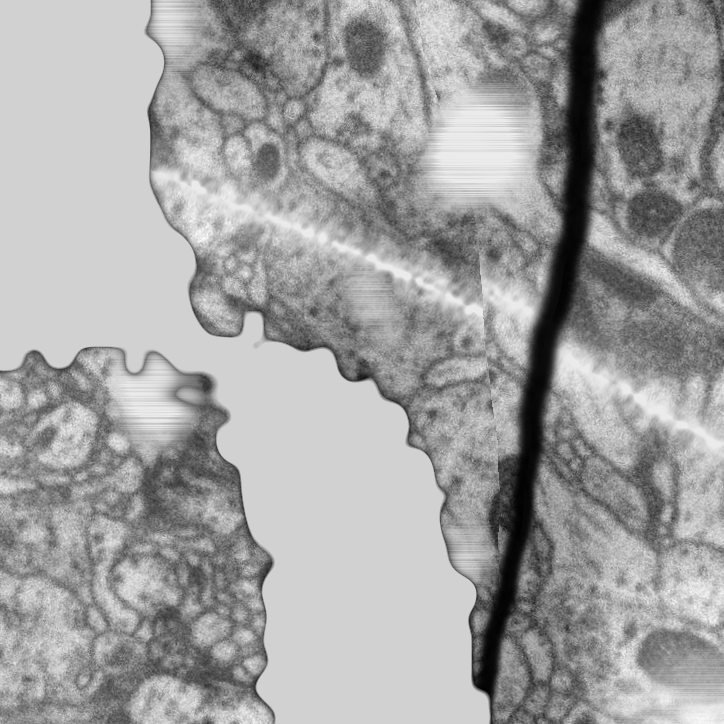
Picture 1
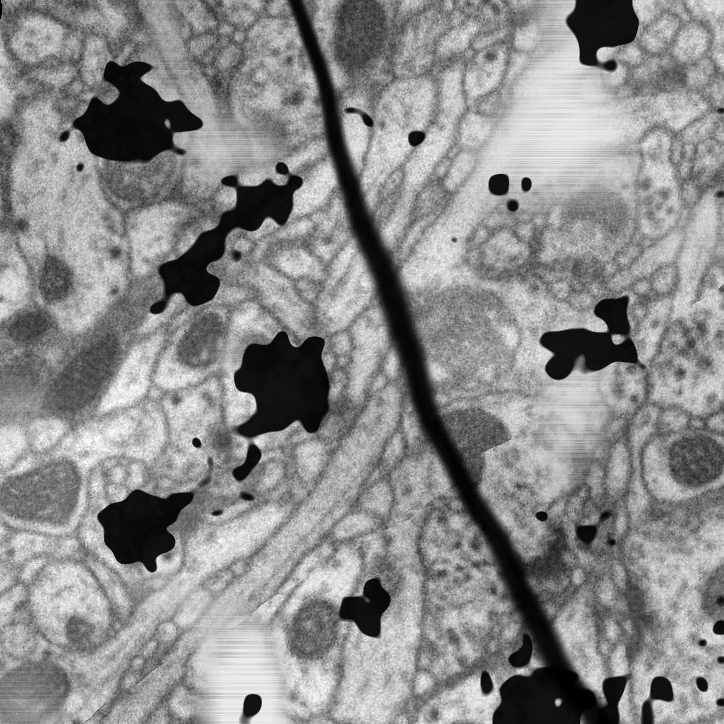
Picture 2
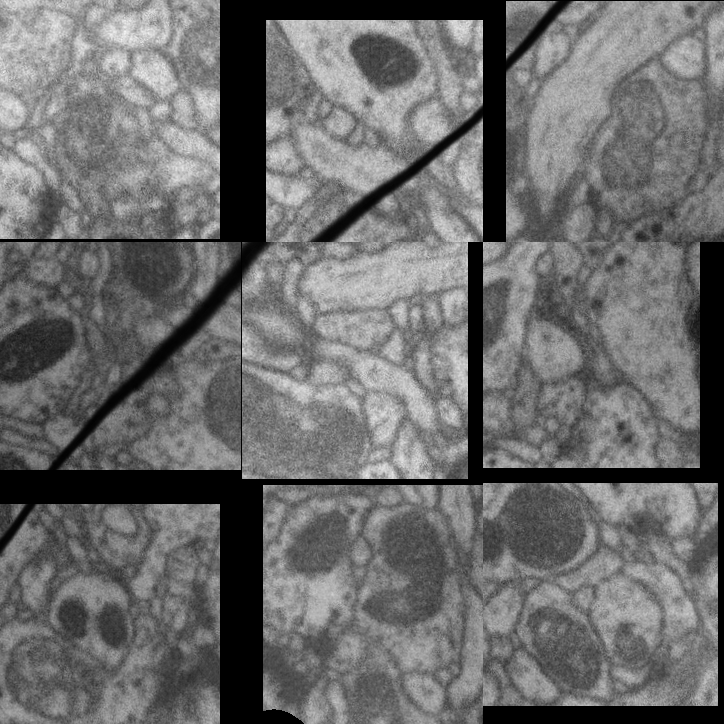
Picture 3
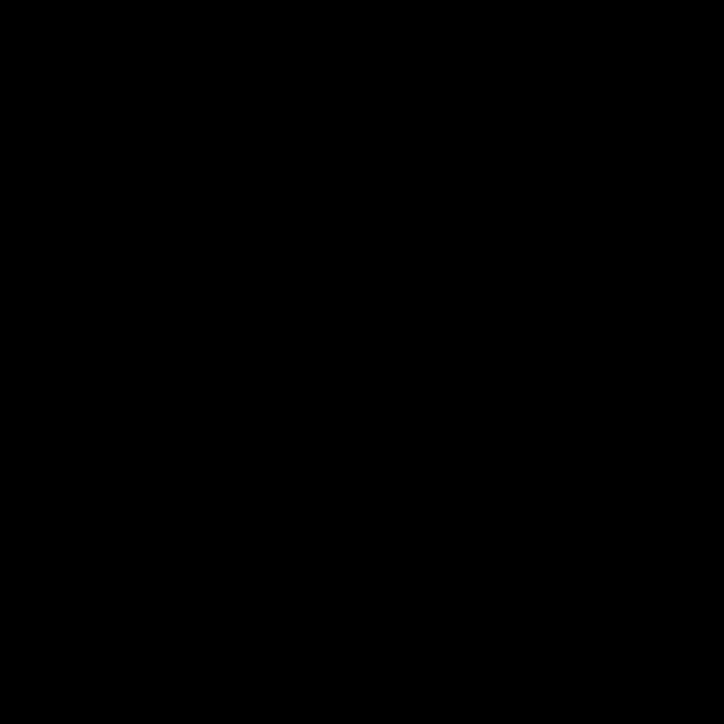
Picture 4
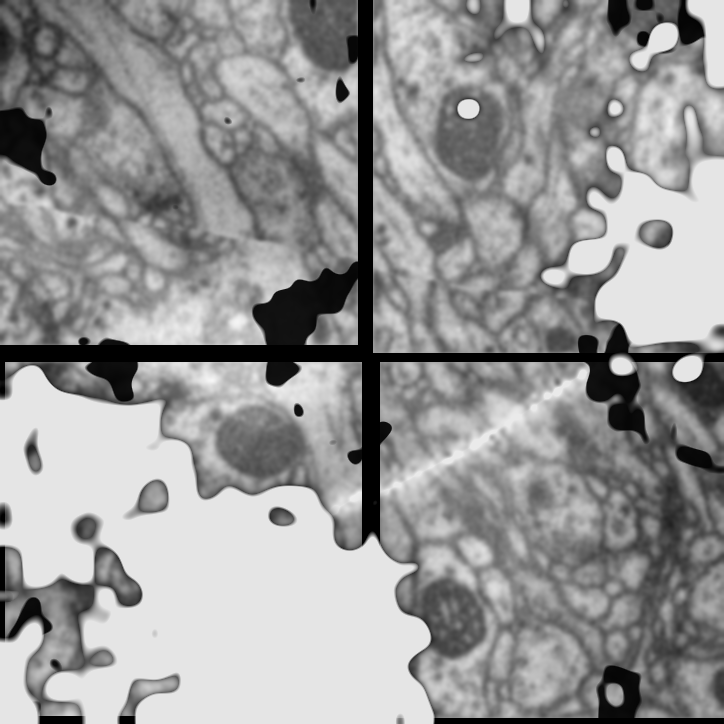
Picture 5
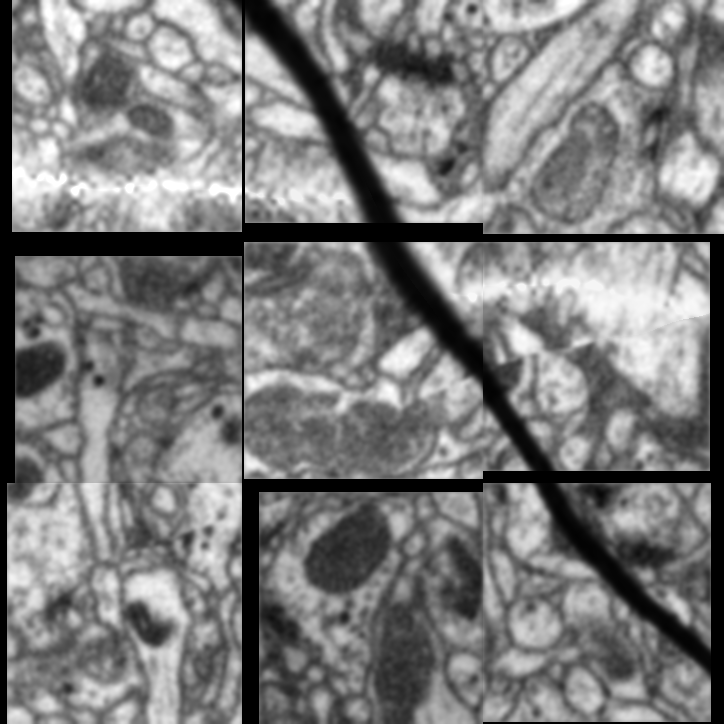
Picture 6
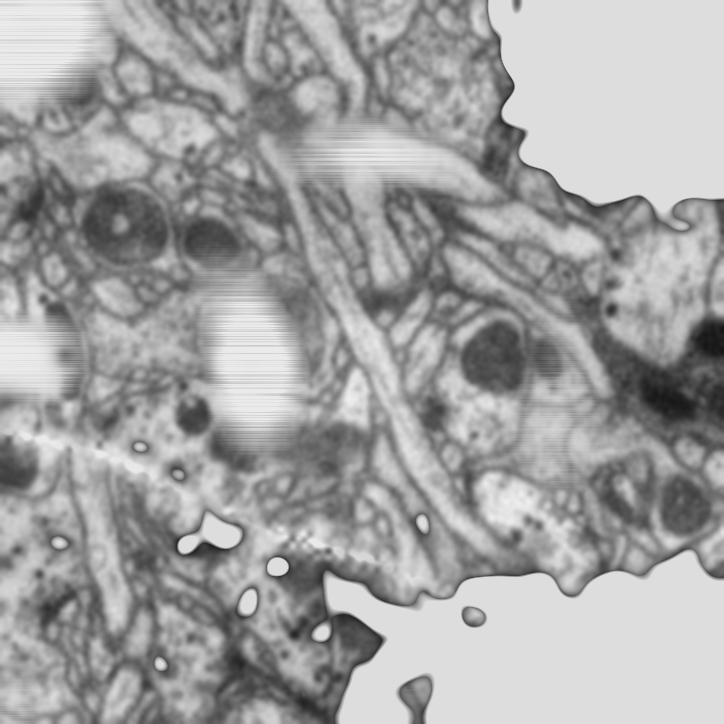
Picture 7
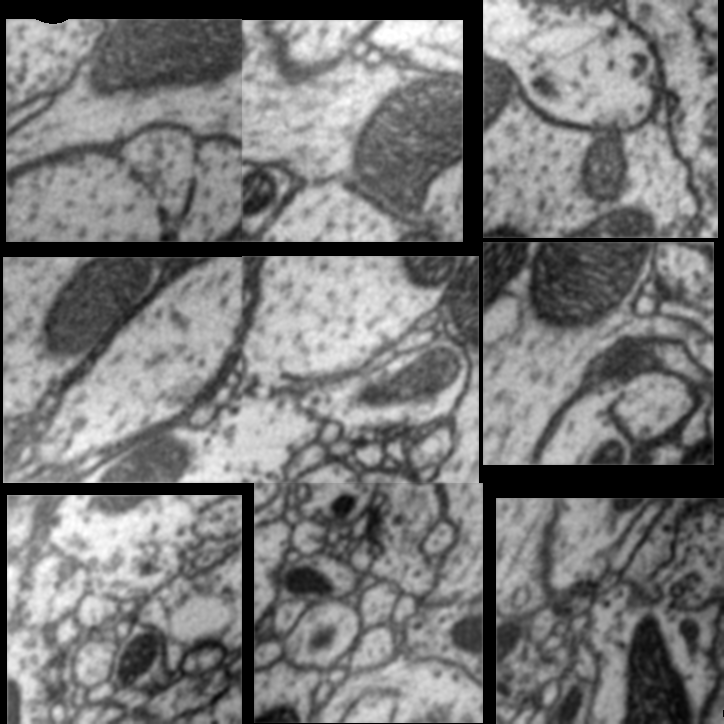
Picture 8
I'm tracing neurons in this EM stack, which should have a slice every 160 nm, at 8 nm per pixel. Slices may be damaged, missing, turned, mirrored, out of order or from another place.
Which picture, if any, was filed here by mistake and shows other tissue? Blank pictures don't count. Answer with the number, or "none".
8

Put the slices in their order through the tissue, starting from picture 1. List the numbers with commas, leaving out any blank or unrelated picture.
1, 5, 2, 7, 6, 3

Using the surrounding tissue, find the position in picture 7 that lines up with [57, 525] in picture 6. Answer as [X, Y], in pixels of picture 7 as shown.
[58, 528]

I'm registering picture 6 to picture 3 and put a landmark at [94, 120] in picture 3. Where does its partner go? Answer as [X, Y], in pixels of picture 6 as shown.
[117, 93]

